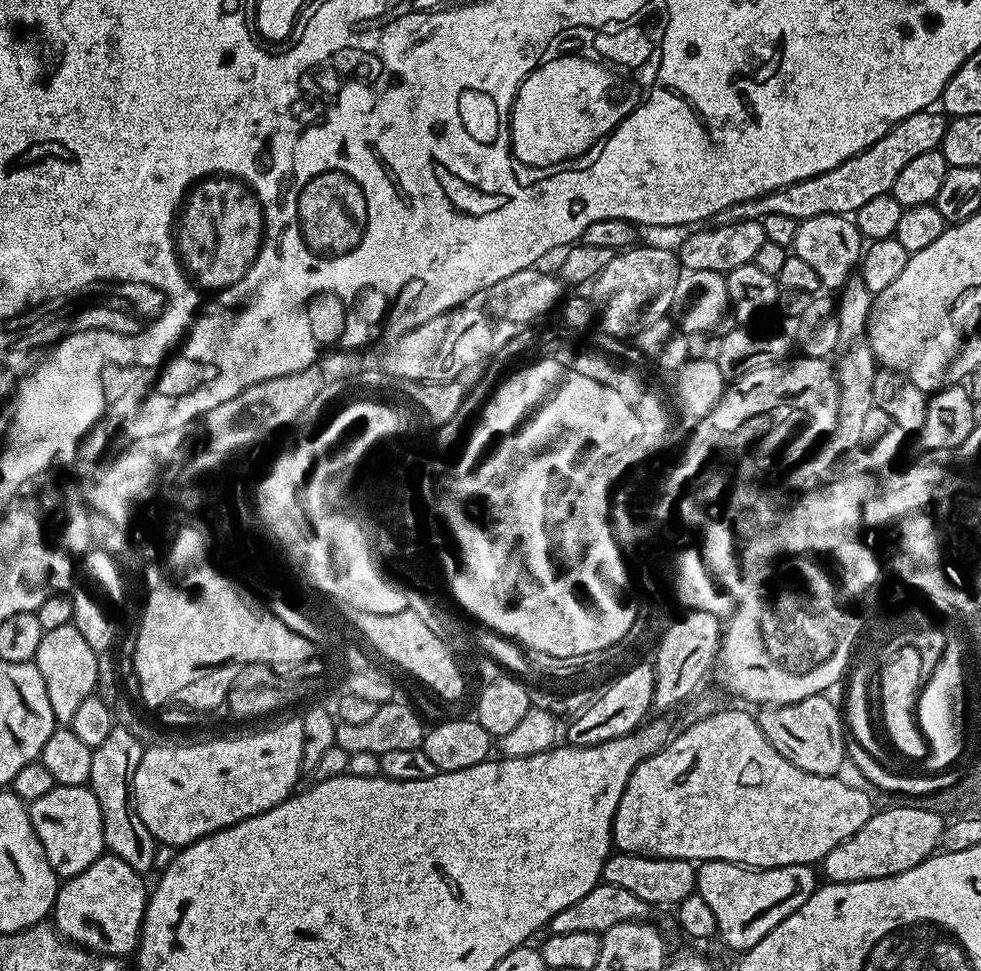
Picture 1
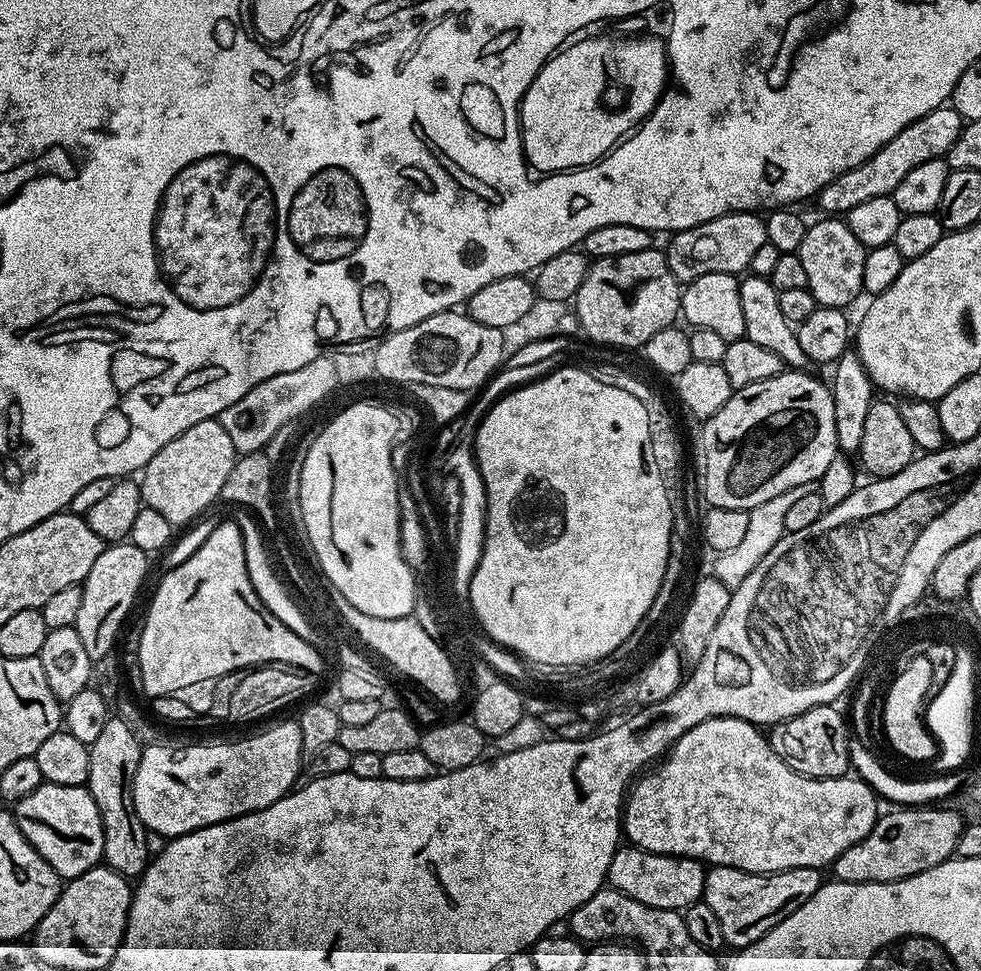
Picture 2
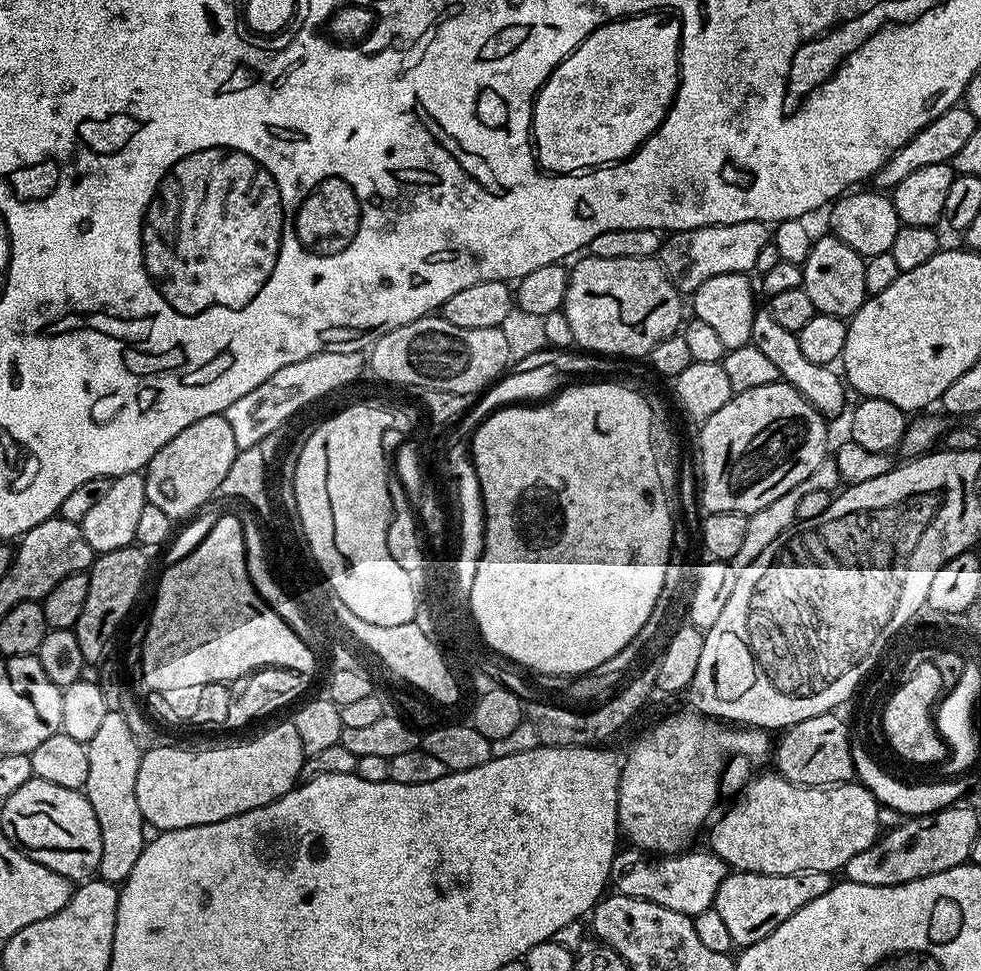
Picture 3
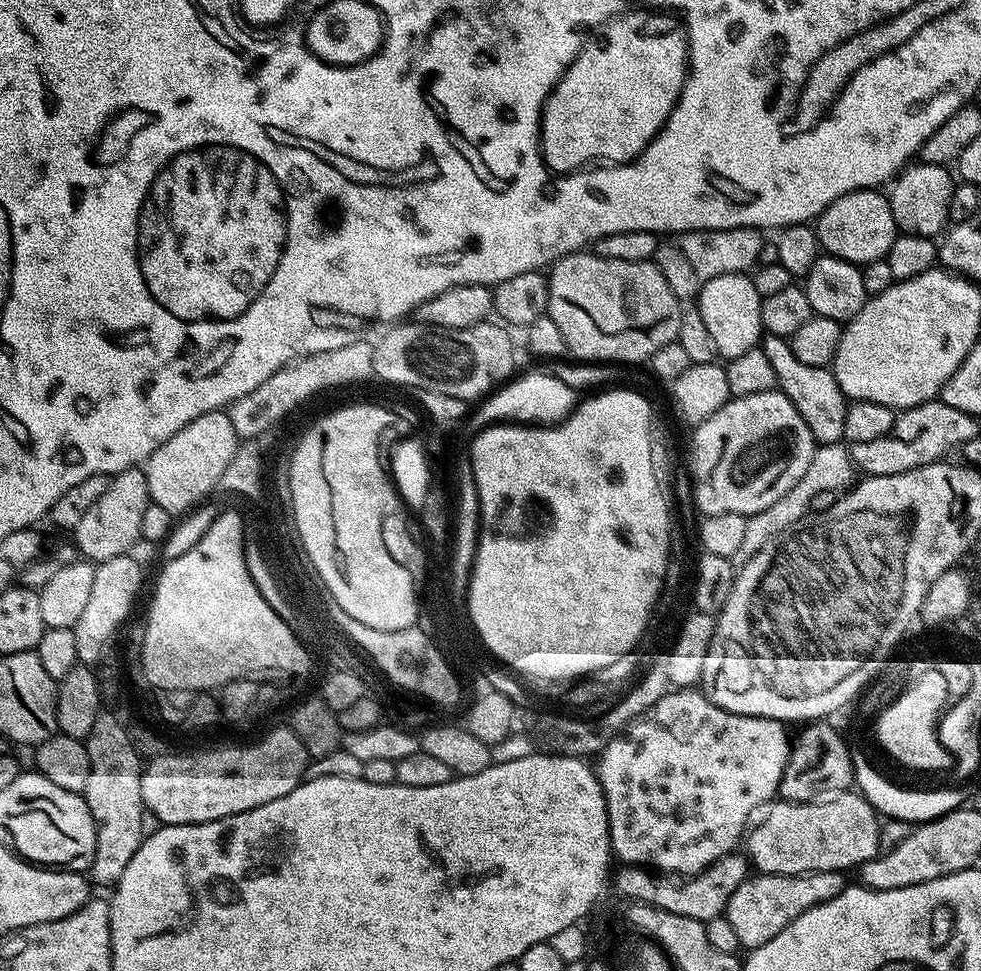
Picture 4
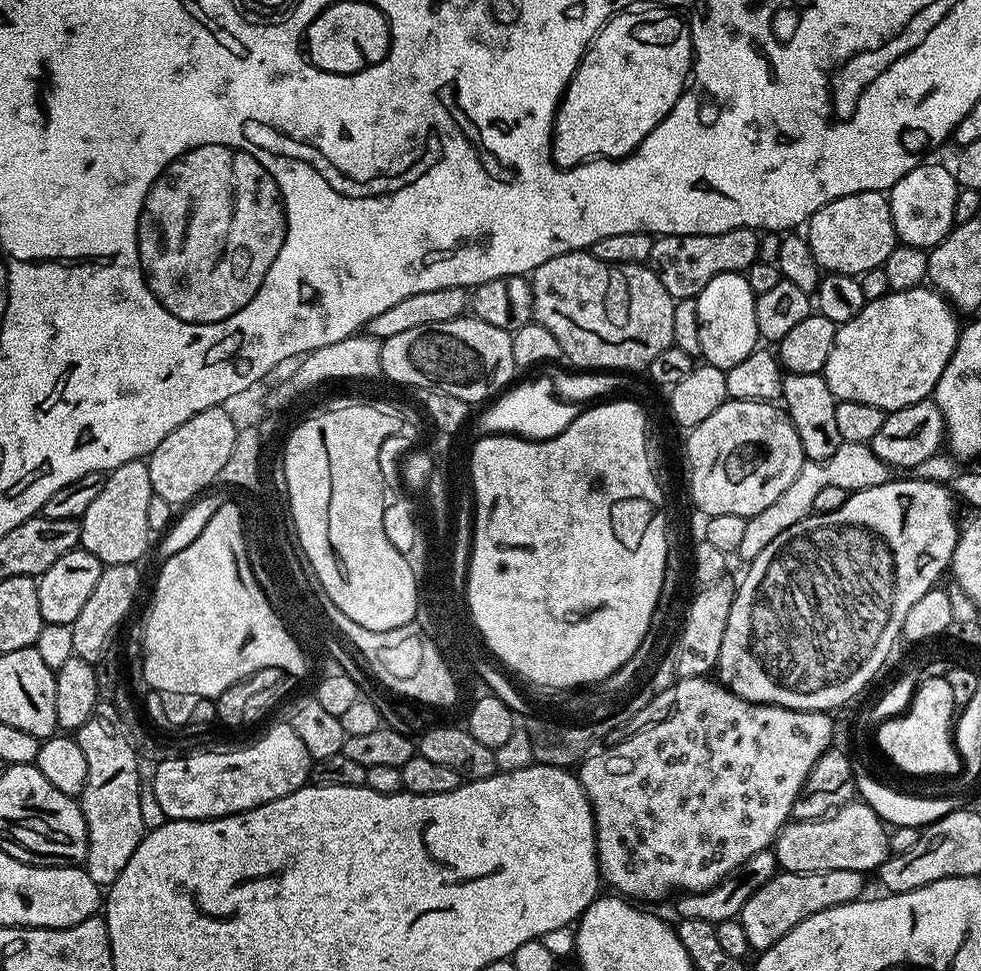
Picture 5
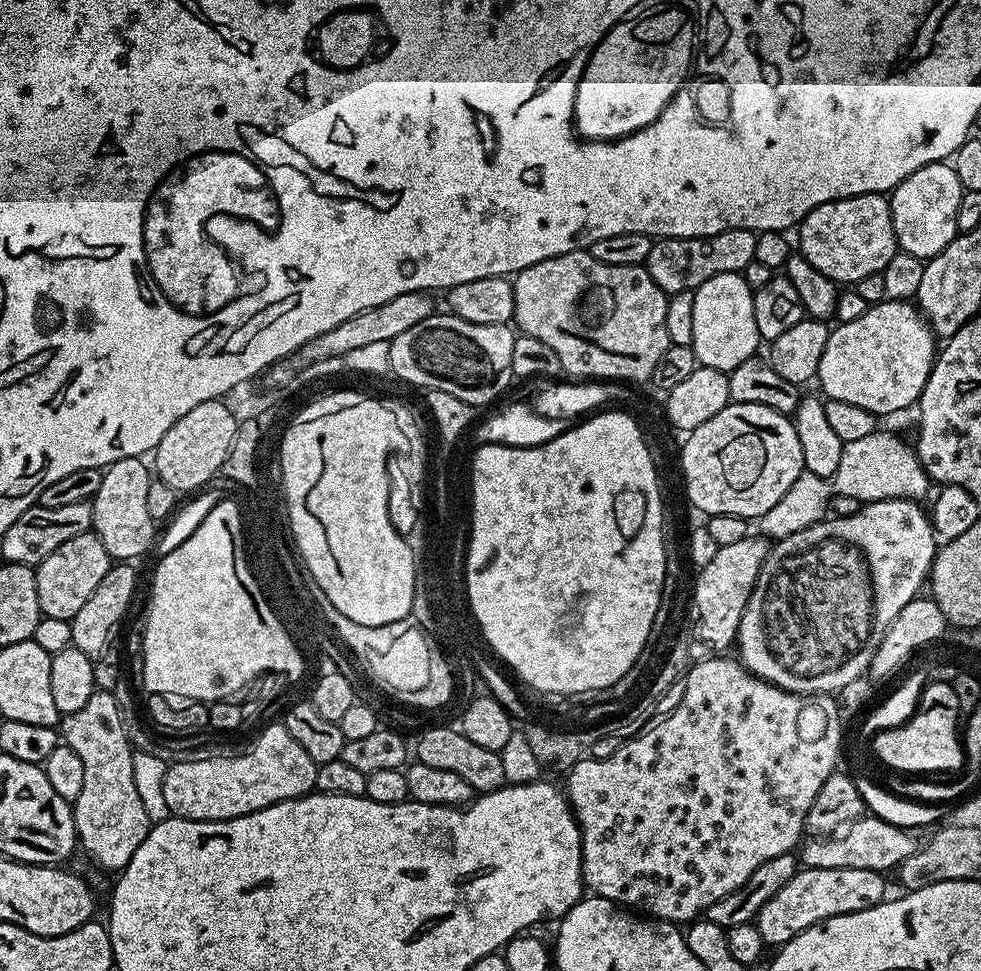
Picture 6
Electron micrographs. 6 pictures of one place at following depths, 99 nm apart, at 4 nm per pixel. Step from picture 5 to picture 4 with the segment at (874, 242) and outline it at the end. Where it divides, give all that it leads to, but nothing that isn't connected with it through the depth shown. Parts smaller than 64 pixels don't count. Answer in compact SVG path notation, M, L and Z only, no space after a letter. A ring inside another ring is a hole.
M880 190L851 192L838 198L815 221L814 227L820 247L827 255L836 256L857 266L885 259L898 235L890 202L887 195Z

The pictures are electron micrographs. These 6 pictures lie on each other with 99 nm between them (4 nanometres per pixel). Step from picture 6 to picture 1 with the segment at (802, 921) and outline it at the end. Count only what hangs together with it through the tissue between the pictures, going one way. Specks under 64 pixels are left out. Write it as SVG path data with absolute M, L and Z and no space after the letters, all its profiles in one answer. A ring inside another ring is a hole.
M705 860L696 870L696 892L710 905L714 913L714 922L719 939L724 939L732 948L747 950L754 947L770 930L774 930L794 910L798 910L816 892L818 887L818 872L815 867L807 864L791 864L781 868L746 868L734 862L721 860Z

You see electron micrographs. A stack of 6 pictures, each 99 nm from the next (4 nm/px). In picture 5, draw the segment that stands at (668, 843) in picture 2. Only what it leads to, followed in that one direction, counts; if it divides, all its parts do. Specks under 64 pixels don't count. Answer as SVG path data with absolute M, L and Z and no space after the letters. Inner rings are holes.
M849 802L820 820L792 820L776 837L777 865L785 872L854 870L875 873L888 859L888 832L878 813L863 802Z

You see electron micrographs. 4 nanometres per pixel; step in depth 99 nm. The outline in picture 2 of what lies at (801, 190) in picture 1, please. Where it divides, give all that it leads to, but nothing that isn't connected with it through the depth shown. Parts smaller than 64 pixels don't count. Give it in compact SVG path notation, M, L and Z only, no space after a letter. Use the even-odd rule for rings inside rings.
M949 105L935 108L930 114L923 115L906 126L905 130L882 146L877 154L871 156L861 166L840 175L834 182L827 184L816 197L816 202L830 216L847 214L854 206L870 198L889 196L906 174L924 162L945 157L949 149L958 140L964 127L961 115Z

